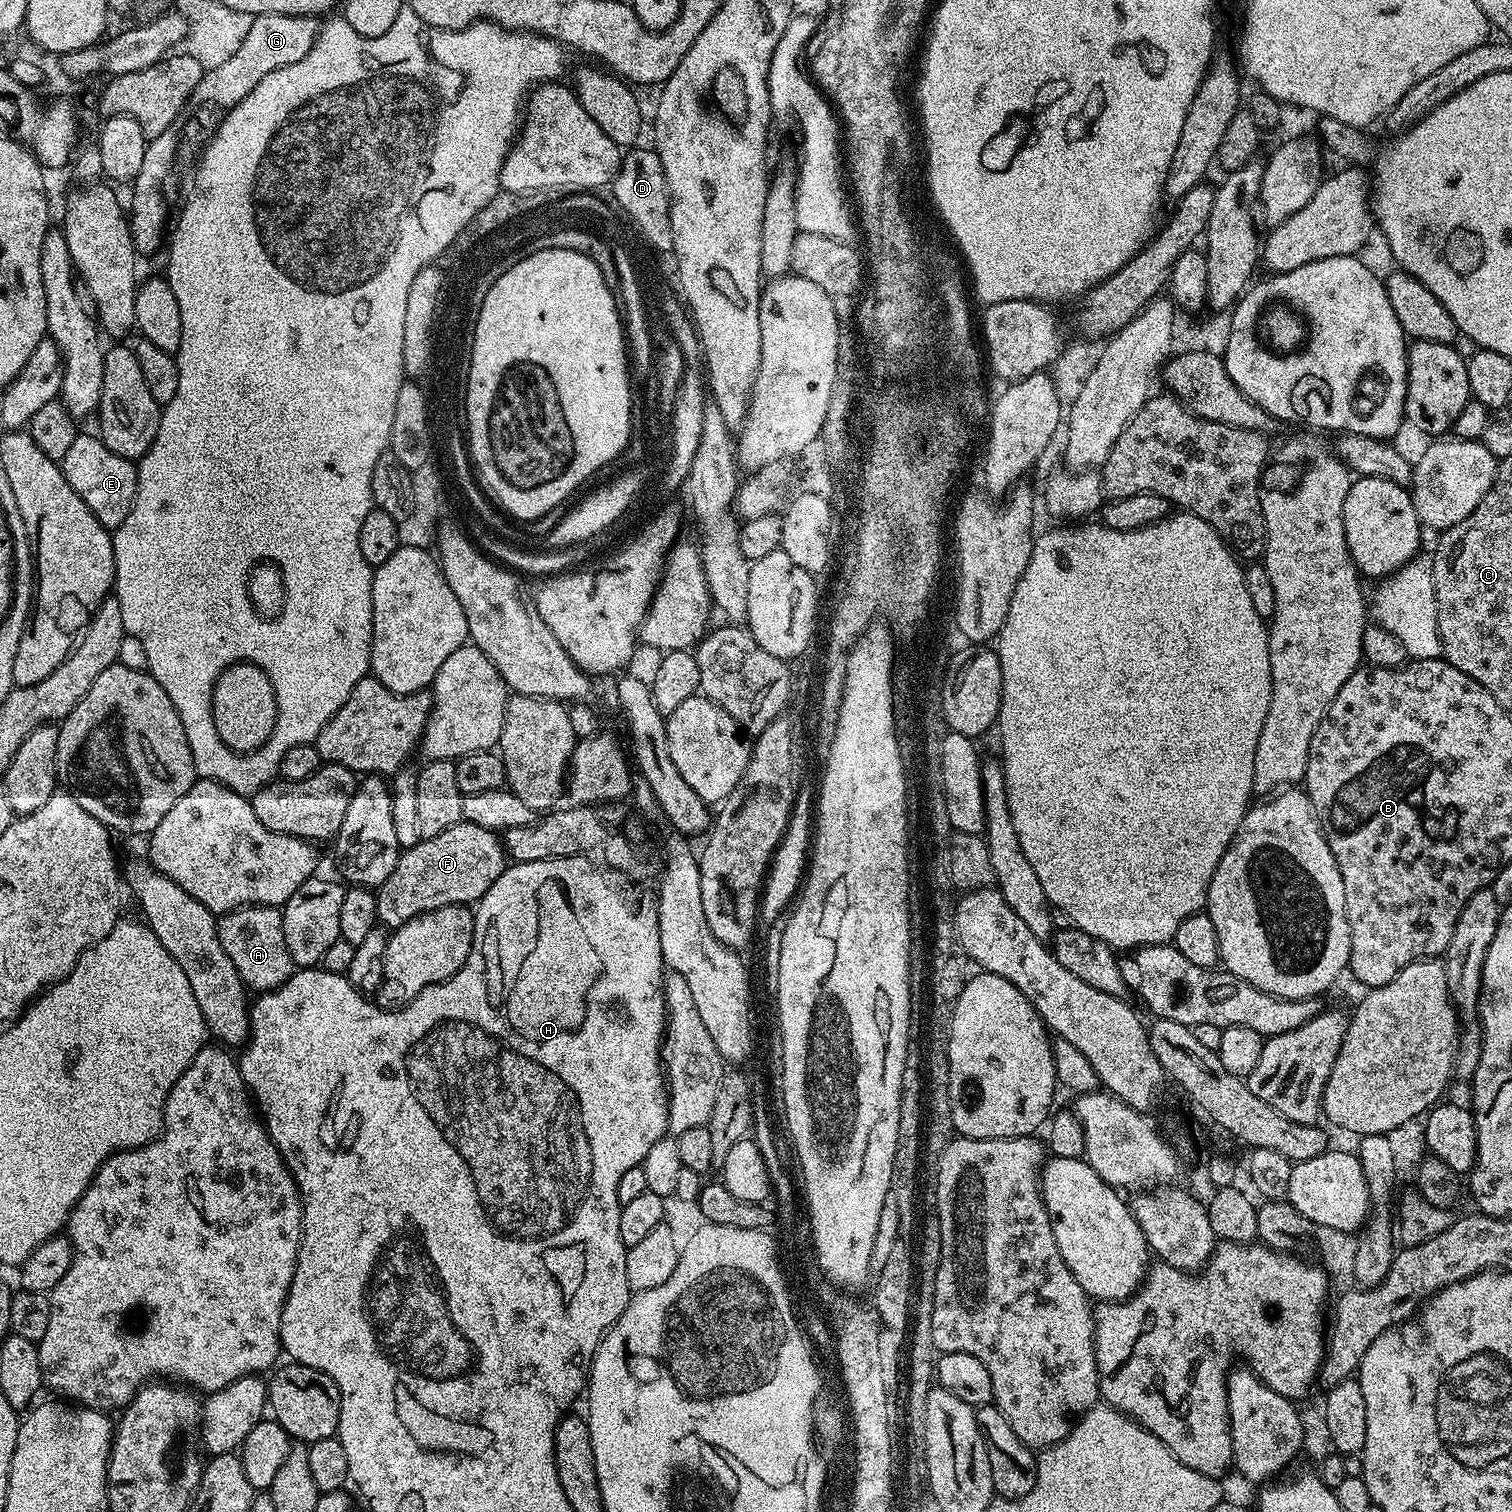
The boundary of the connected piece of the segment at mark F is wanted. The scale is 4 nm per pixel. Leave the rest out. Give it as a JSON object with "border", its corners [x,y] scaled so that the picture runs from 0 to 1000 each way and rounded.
{"border":[[[305,544],[287,552],[284,556],[277,556],[273,561],[267,562],[255,583],[249,591],[249,609],[256,614],[265,614],[280,603],[290,602],[298,598],[314,599],[333,577],[335,564],[333,556],[329,551],[315,545]]]}

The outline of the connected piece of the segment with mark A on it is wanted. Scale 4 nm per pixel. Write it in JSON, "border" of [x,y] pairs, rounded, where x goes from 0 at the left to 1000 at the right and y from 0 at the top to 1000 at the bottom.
{"border":[[[167,598],[149,603],[144,608],[144,623],[147,623],[147,628],[152,631],[152,636],[155,636],[155,642],[157,642],[162,654],[167,657],[181,655],[190,649],[194,642],[192,628],[189,628],[189,618],[187,615],[187,606],[187,603],[185,600]]]}

